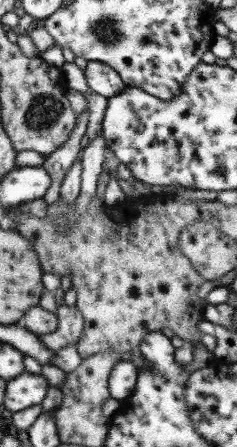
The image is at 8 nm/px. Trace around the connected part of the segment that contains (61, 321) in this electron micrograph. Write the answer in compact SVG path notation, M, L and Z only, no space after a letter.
M60 305L57 308L58 326L54 332L39 336L38 339L46 348L57 352L70 345L77 345L83 331L83 316L74 305Z

